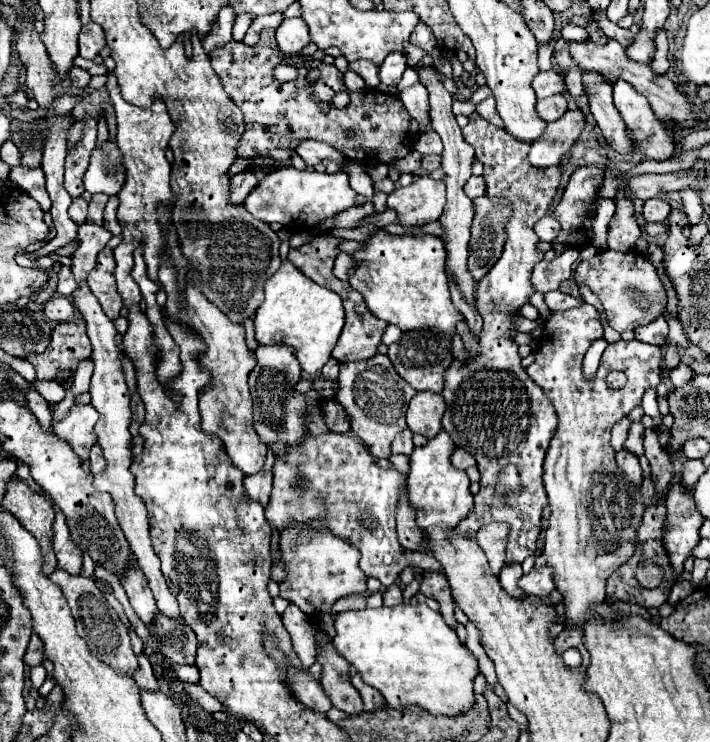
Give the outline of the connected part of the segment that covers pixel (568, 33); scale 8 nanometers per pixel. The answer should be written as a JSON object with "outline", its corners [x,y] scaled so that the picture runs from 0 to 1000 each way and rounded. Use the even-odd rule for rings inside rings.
{"outline":[[[797,32],[794,38],[792,38],[792,51],[806,51],[808,57],[814,57],[814,54],[820,54],[820,51],[828,51],[828,43],[820,38],[820,35],[814,35],[814,32]]]}

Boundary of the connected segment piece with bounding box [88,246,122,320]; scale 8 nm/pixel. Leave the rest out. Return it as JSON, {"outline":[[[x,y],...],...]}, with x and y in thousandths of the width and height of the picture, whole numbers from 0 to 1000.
{"outline":[[[146,334],[138,342],[135,358],[124,372],[124,383],[132,394],[132,399],[138,402],[138,407],[144,410],[144,418],[149,420],[149,426],[155,431],[163,431],[169,426],[169,415],[172,415],[172,402],[163,394],[163,377],[161,377],[161,337],[158,334]]]}

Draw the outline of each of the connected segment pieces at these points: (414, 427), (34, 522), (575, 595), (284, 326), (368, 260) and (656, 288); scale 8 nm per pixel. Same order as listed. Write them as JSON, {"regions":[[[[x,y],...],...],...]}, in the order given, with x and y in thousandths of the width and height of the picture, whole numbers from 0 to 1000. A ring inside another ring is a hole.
{"regions":[[[[589,528],[575,547],[575,577],[600,590],[611,590],[623,580],[623,558],[628,553],[625,536],[611,528]]],[[[17,644],[11,650],[11,660],[3,674],[6,690],[17,693],[56,733],[62,765],[59,771],[70,776],[79,768],[79,749],[73,744],[73,706],[76,706],[76,685],[70,674],[45,663],[34,650]]],[[[823,410],[797,420],[780,420],[766,439],[763,466],[752,477],[752,491],[741,496],[744,507],[775,536],[786,561],[786,577],[766,620],[766,655],[777,693],[763,747],[780,768],[783,792],[794,803],[797,836],[814,844],[834,830],[831,814],[851,811],[856,776],[890,752],[896,712],[910,685],[901,655],[890,655],[890,650],[882,655],[873,633],[868,633],[859,580],[904,542],[913,520],[930,518],[935,496],[927,466],[870,458],[851,472],[839,509],[825,512],[820,507],[820,482],[839,456],[845,456],[845,426],[837,412]],[[862,499],[882,504],[885,515],[876,523],[854,520],[851,507]]],[[[400,350],[392,367],[386,367],[375,377],[372,396],[372,410],[363,415],[358,429],[361,458],[375,466],[394,464],[414,469],[425,499],[437,507],[448,504],[454,493],[462,488],[465,474],[473,466],[473,458],[485,439],[482,402],[473,394],[448,385],[437,375],[431,375],[406,350]]],[[[530,310],[513,332],[515,334],[496,342],[504,361],[490,367],[490,380],[513,399],[527,426],[561,439],[569,447],[617,442],[620,447],[637,450],[642,445],[651,423],[634,404],[631,375],[625,367],[625,329],[620,329],[617,318],[555,318],[541,310]]],[[[845,337],[831,350],[820,350],[808,367],[808,375],[828,388],[851,410],[854,429],[868,447],[896,445],[930,429],[938,415],[938,388],[924,369],[921,356],[904,340],[862,340]]]]}

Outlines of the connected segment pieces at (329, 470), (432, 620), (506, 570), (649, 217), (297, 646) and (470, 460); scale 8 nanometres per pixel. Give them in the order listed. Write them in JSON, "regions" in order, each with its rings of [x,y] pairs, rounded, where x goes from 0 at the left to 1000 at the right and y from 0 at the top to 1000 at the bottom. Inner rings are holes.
{"regions":[[[[459,582],[448,588],[434,585],[428,588],[428,598],[423,598],[417,609],[406,609],[406,620],[386,623],[383,639],[386,639],[386,658],[372,693],[386,714],[394,717],[394,712],[406,712],[406,701],[434,701],[434,706],[439,706],[439,701],[459,701],[456,712],[462,712],[470,722],[490,728],[499,739],[507,741],[510,747],[507,765],[513,768],[513,774],[532,779],[541,790],[555,787],[572,763],[594,768],[603,765],[623,768],[620,760],[611,755],[611,749],[592,744],[569,744],[569,739],[563,739],[558,722],[558,679],[572,642],[558,633],[538,633],[510,593],[473,582]],[[451,663],[456,663],[456,682],[451,679],[451,674],[445,674]]],[[[563,814],[563,817],[538,817],[538,819],[530,819],[530,822],[524,822],[524,819],[515,819],[515,822],[499,822],[499,825],[482,825],[482,827],[476,827],[473,830],[473,860],[468,863],[468,868],[473,871],[473,876],[507,906],[507,911],[510,911],[510,916],[515,919],[515,922],[521,922],[524,927],[530,927],[530,930],[535,930],[538,933],[538,938],[544,941],[544,951],[549,951],[549,954],[569,954],[569,951],[580,951],[580,949],[586,949],[586,951],[592,951],[592,954],[597,954],[597,957],[603,957],[606,962],[625,962],[625,965],[645,965],[645,960],[659,960],[659,954],[665,954],[665,943],[668,943],[668,914],[676,908],[676,903],[673,903],[673,889],[670,889],[670,884],[648,865],[648,860],[642,857],[642,852],[639,852],[639,846],[634,846],[628,838],[625,838],[625,833],[623,833],[623,827],[620,825],[611,825],[611,822],[606,822],[600,814]]],[[[713,760],[707,768],[704,768],[704,787],[707,792],[718,801],[718,803],[735,803],[735,795],[730,790],[730,779],[735,776],[735,763],[732,760]]],[[[918,267],[907,275],[907,296],[910,299],[935,299],[944,288],[944,275],[930,267]]],[[[408,814],[403,819],[403,825],[397,827],[397,838],[411,860],[411,871],[417,876],[417,881],[423,884],[425,895],[431,900],[437,900],[445,889],[445,863],[442,863],[445,844],[442,844],[442,838],[414,814]]],[[[642,604],[642,609],[637,612],[637,625],[648,633],[656,633],[662,628],[670,628],[670,617],[659,609],[659,606],[651,606],[651,604]]]]}

